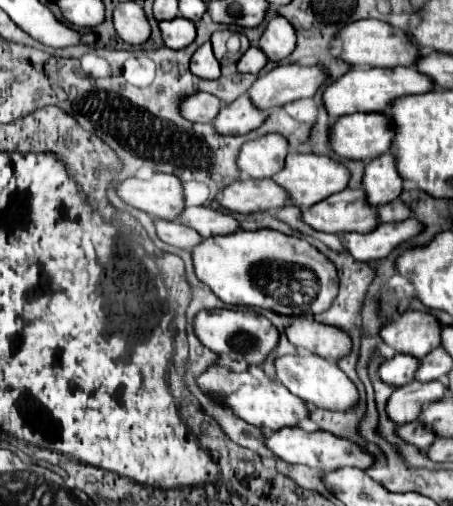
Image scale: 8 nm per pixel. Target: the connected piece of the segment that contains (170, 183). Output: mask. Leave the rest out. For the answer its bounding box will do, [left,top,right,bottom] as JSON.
[115,173,183,221]

